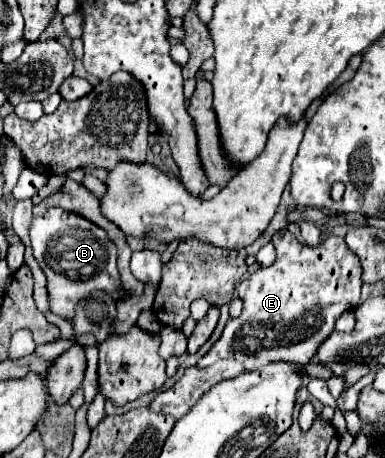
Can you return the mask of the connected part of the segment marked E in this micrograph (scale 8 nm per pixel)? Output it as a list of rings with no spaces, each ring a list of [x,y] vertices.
[[[282,228],[272,236],[272,244],[276,248],[276,262],[268,268],[260,268],[250,274],[238,286],[238,296],[244,302],[242,314],[234,320],[228,320],[222,338],[214,344],[214,348],[198,362],[198,366],[208,366],[222,358],[238,360],[246,366],[246,370],[258,370],[270,362],[288,360],[294,364],[308,364],[316,354],[320,342],[334,330],[338,316],[346,310],[354,310],[360,300],[360,260],[348,252],[344,238],[328,236],[316,248],[308,248],[302,244],[288,228]]]

